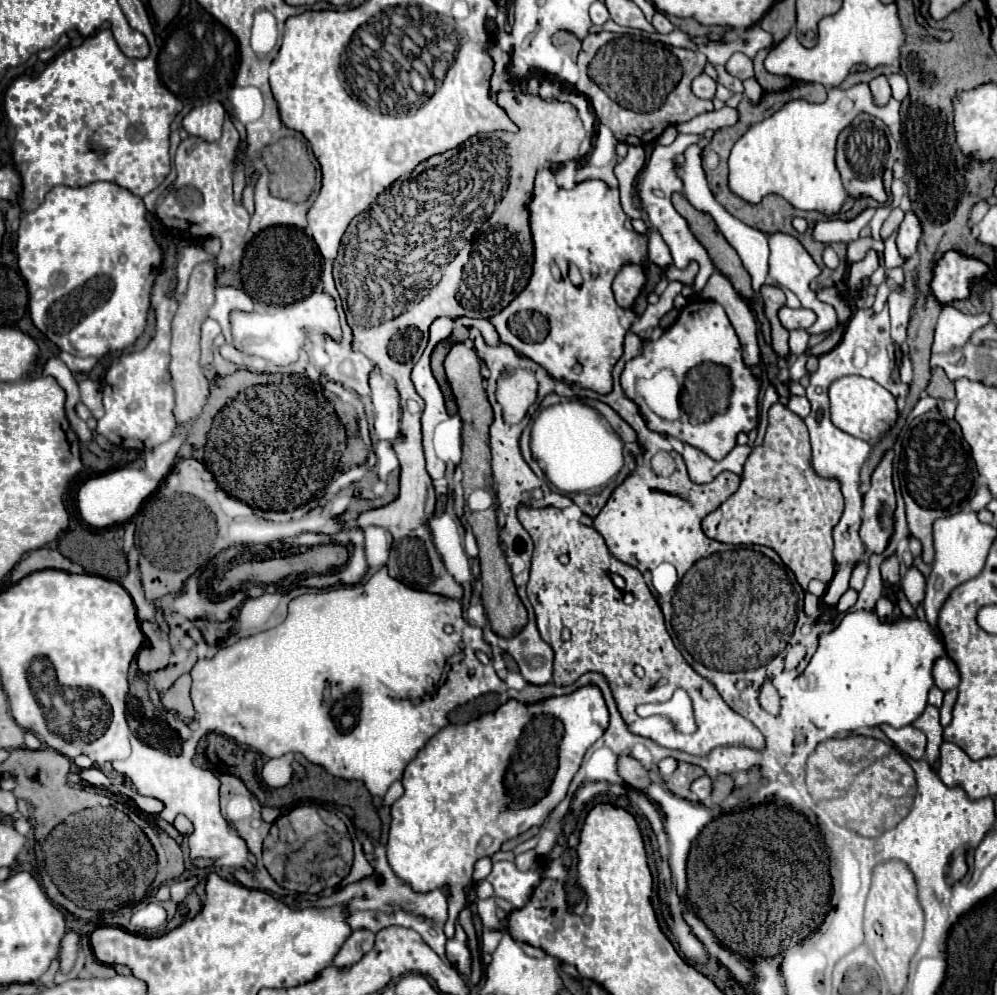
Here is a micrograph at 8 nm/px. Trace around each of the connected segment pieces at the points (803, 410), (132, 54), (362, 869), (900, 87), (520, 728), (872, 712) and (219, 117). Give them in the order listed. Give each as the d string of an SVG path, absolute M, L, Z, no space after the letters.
M791 396L791 398L789 398L787 408L789 408L791 412L795 412L797 416L801 416L801 418L805 418L805 416L811 412L809 400L807 400L805 396Z
M123 16L123 34L115 34L115 40L117 40L121 52L129 58L145 58L149 54L145 36L141 32L133 30L125 16Z
M355 844L355 860L353 860L353 866L351 866L351 872L347 874L347 878L343 878L343 882L339 886L347 886L351 882L357 882L365 876L371 876L373 868L371 864L367 862L367 858L363 856L363 850L361 850L361 844Z
M891 74L889 76L889 84L891 84L891 90L893 90L893 98L901 102L907 96L907 92L909 92L905 76L903 74Z
M579 688L569 696L549 698L533 706L509 700L499 710L475 722L463 726L449 724L443 728L405 768L405 794L393 804L387 860L395 876L405 880L405 884L419 894L447 888L449 918L451 908L459 904L465 908L465 888L471 882L473 864L479 858L493 856L509 838L545 822L549 812L565 798L585 752L603 736L607 724L609 712L601 692L597 692L597 688Z
M867 610L847 612L831 632L819 634L819 646L811 662L797 678L799 708L805 710L805 714L819 726L827 722L831 734L851 734L857 728L881 724L903 728L923 714L927 706L927 694L933 686L931 668L941 656L945 656L943 642L927 620L919 620L917 616L893 616L891 620L881 620L875 612Z
M209 102L193 108L183 118L183 128L187 134L201 138L205 142L215 142L221 138L221 126L225 120L225 108L221 102Z

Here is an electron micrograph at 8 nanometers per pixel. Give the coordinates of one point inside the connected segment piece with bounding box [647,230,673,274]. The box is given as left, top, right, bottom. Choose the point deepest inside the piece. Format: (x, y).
(659, 254)

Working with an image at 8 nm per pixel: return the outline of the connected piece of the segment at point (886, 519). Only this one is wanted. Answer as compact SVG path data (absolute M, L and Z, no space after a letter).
M887 450L871 476L871 488L863 496L863 524L861 540L867 552L881 554L893 534L895 488L891 482L893 450Z

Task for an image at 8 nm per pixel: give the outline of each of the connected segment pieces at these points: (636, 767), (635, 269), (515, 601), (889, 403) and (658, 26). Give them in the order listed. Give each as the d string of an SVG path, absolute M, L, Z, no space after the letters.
M619 756L617 774L623 782L635 790L645 790L649 786L649 772L631 756Z
M637 264L625 266L613 282L613 292L615 292L617 304L623 306L623 308L631 308L635 298L639 296L641 288L643 288L643 284L645 284L643 268L637 266Z
M485 510L485 512L475 512L469 516L469 524L473 528L473 534L477 538L477 546L479 546L479 560L481 560L481 584L483 584L483 592L481 592L481 600L489 618L489 624L493 628L493 632L501 638L511 638L517 636L525 624L527 624L527 610L521 604L517 592L515 592L515 584L511 578L511 568L505 562L505 554L501 550L501 542L499 542L499 526L497 526L497 516L495 510Z
M843 376L837 378L829 386L829 402L831 402L831 422L861 440L877 440L887 432L895 420L897 420L897 406L895 398L889 390L879 386L873 380L867 380L863 376Z
M655 12L655 16L653 16L651 24L653 24L653 28L655 28L657 32L663 32L663 34L669 34L669 32L675 28L675 26L667 20L667 16L665 16L665 14L661 14L661 12Z

